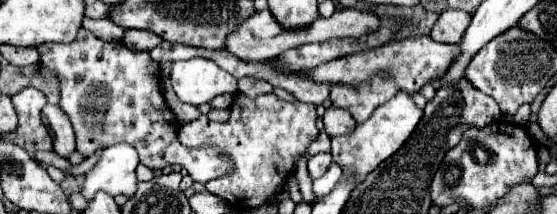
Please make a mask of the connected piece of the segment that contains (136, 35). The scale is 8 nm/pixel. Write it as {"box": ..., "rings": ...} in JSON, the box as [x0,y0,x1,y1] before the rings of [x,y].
{"box":[123,30,163,52],"rings":[[[127,30],[123,36],[123,44],[135,52],[149,52],[163,42],[161,36],[149,30]]]}

